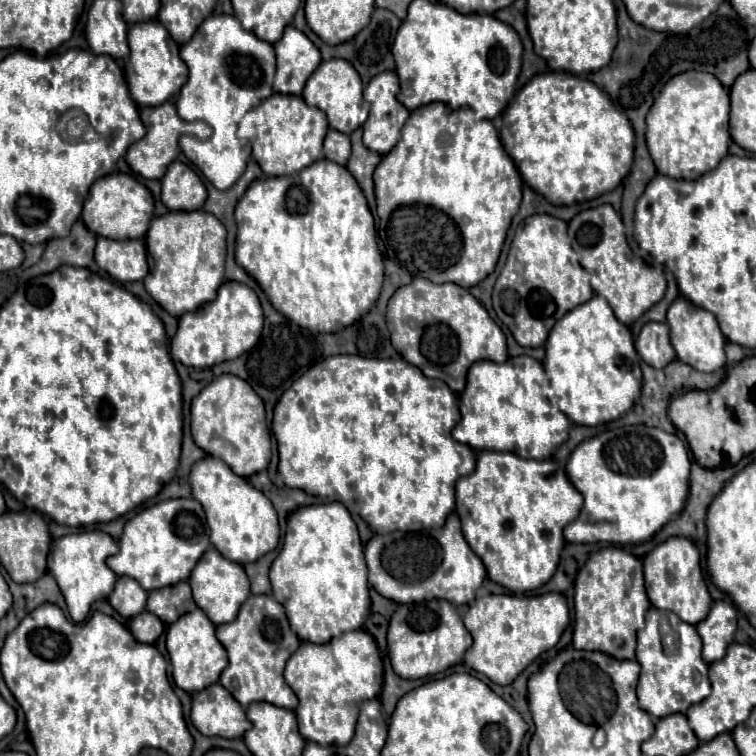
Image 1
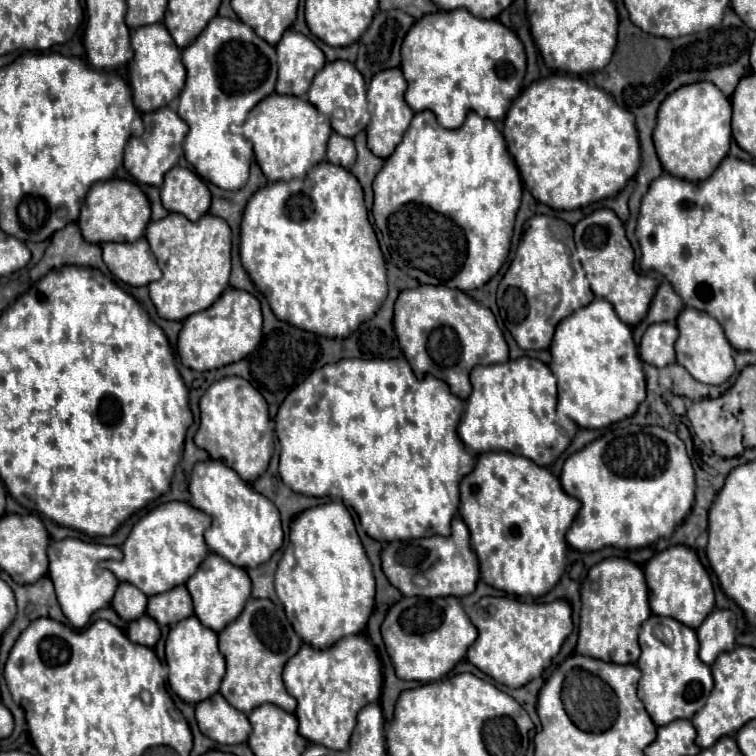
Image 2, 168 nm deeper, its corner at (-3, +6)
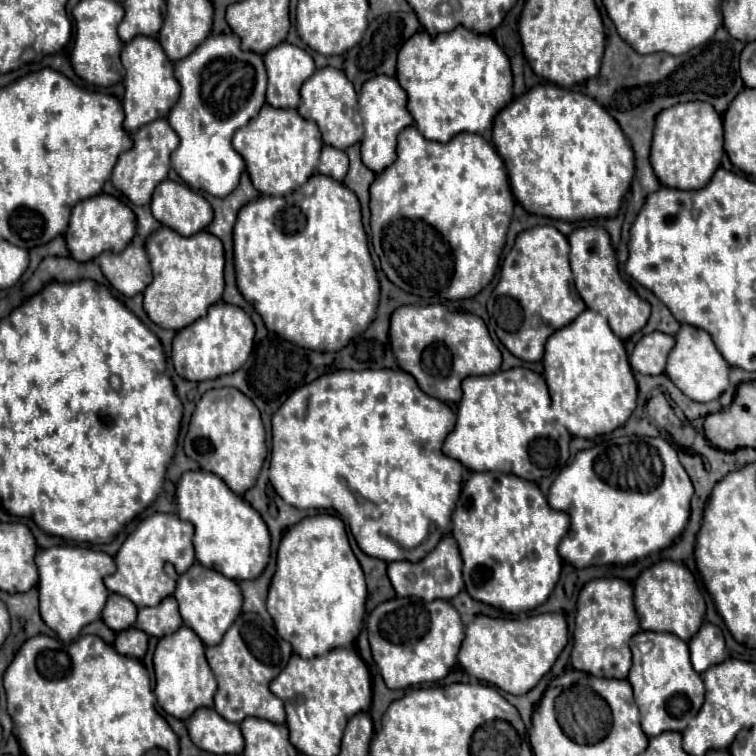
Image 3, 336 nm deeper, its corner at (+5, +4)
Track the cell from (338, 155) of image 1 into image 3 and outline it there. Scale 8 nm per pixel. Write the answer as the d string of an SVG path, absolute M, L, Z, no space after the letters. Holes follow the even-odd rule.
M329 144L323 146L319 166L317 166L317 170L321 174L327 174L335 180L343 180L347 174L347 166L349 166L349 160L347 160L345 150L339 150L339 148L329 146Z

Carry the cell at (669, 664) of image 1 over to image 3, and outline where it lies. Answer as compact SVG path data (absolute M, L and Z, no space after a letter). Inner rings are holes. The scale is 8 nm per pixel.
M641 630L631 638L631 652L633 652L633 666L627 672L627 680L633 686L635 704L641 712L643 732L647 736L657 736L657 734L667 732L667 730L683 732L687 726L687 720L691 720L699 712L699 706L703 704L703 696L705 696L701 674L697 674L693 670L691 660L689 660L687 642L677 638L675 634L669 634L669 632L645 632L645 630Z

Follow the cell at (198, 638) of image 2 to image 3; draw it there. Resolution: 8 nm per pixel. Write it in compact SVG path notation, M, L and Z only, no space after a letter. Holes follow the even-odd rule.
M181 626L175 634L163 636L155 648L153 662L155 662L155 676L157 676L155 694L167 714L185 720L197 708L213 706L215 676L205 658L205 644L189 626Z

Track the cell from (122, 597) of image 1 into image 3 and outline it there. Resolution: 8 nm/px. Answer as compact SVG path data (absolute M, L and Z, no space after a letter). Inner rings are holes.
M109 594L107 598L107 604L103 608L103 622L119 632L119 630L127 630L127 626L133 626L135 624L135 614L137 614L137 606L121 596L121 594Z

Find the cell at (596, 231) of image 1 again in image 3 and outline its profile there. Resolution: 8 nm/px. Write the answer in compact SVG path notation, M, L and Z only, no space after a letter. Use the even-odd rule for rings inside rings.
M589 224L579 226L569 234L569 246L571 246L569 258L571 258L575 288L581 294L581 298L585 300L587 308L603 312L609 320L611 330L621 340L627 340L629 336L639 332L651 314L651 306L647 300L641 300L635 294L635 290L619 276L617 258L615 258L615 250L613 250L609 232L603 226L589 226Z

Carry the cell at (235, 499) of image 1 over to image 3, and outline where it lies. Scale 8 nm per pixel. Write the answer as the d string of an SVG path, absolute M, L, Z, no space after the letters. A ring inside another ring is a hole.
M195 470L185 472L177 484L177 514L195 526L193 546L197 562L219 570L231 580L257 578L269 562L271 536L259 512L235 494L217 474Z

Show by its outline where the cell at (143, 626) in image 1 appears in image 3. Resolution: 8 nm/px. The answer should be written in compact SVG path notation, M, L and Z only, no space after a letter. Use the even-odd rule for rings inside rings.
M131 626L117 634L113 648L119 650L119 654L131 656L131 658L143 658L147 652L147 640L149 640L149 636L143 634L143 630Z

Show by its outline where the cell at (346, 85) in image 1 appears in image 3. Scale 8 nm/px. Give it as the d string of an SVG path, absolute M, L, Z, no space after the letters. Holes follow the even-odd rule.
M321 68L317 70L301 88L301 104L299 104L299 114L307 120L315 120L325 144L331 144L335 148L349 148L351 144L359 142L363 136L363 128L359 128L359 108L357 108L357 92L343 74L343 70L337 68Z

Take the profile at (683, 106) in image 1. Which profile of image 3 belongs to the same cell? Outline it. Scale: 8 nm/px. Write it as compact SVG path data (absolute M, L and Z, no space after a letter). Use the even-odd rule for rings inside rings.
M701 100L675 104L665 108L655 118L655 132L651 144L651 166L665 186L679 190L697 190L705 186L717 170L723 156L723 120L721 114Z

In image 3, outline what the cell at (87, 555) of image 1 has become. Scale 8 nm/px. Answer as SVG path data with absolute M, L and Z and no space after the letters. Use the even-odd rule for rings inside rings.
M53 546L39 550L35 556L39 568L39 606L45 624L57 632L63 642L73 642L81 628L101 616L109 590L103 584L107 574L115 572L113 556L81 548L81 546Z

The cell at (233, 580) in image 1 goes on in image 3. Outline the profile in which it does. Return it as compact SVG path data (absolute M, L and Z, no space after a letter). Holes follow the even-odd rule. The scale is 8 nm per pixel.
M195 562L187 572L183 572L183 574L173 572L171 576L177 580L177 588L175 588L173 596L179 602L179 614L181 614L183 622L199 634L199 638L203 640L205 646L215 646L215 642L219 642L219 638L223 638L227 626L231 626L231 622L241 612L243 596L241 596L237 582L219 574L217 570L205 568L199 562Z

